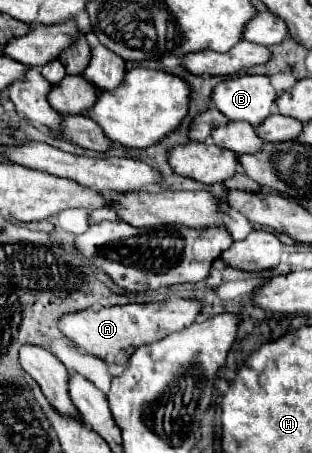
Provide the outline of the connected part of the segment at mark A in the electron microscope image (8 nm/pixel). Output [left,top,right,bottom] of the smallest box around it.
[59,298,201,364]

